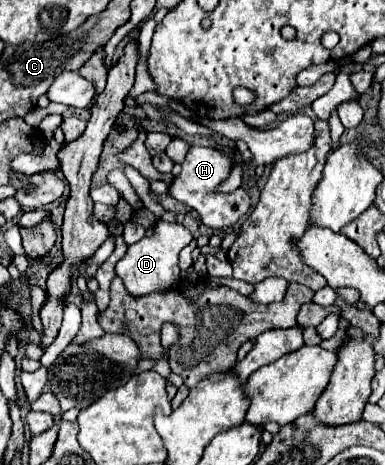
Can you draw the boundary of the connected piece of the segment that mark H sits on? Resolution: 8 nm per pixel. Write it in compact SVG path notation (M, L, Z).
M190 147L182 163L182 173L174 179L174 185L170 187L170 197L194 209L202 217L202 223L212 229L234 227L250 211L252 203L250 203L250 193L244 185L232 193L216 191L230 177L232 169L234 169L234 159L230 153L214 147Z

